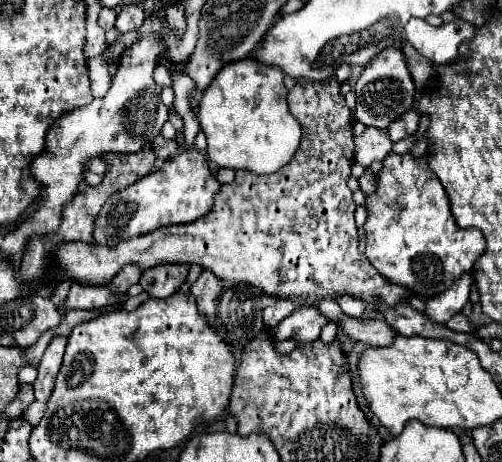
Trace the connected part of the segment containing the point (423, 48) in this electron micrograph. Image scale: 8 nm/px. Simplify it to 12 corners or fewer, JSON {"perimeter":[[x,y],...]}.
{"perimeter":[[414,18],[406,40],[436,66],[458,62],[476,26],[452,20],[430,26]]}

